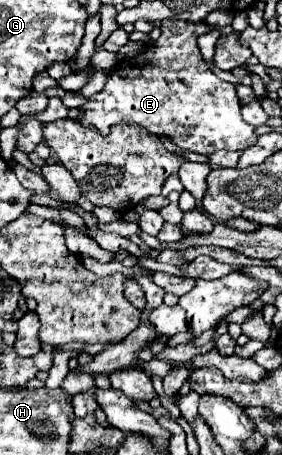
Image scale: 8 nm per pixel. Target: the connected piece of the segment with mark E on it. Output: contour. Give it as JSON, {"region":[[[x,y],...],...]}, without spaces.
{"region":[[[165,19],[161,23],[161,37],[155,41],[155,45],[145,47],[133,59],[121,61],[119,67],[113,73],[109,73],[103,91],[93,95],[81,107],[85,113],[79,117],[79,121],[87,127],[95,125],[101,133],[109,133],[109,127],[117,123],[135,123],[145,127],[149,133],[169,135],[175,145],[201,155],[211,155],[219,149],[243,151],[245,147],[253,145],[257,141],[257,135],[253,125],[241,119],[241,103],[235,85],[221,81],[217,75],[213,75],[213,71],[201,57],[197,37],[211,29],[213,27],[207,23],[185,23],[179,19]]]}

